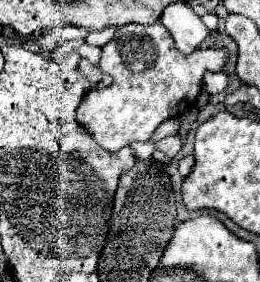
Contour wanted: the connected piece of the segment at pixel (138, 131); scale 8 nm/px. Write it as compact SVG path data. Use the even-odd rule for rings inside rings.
M155 23L151 27L145 25L123 25L119 27L117 35L103 47L101 63L99 67L113 77L113 85L107 89L91 89L85 99L81 101L79 109L76 110L76 120L105 151L113 153L119 151L121 147L127 147L133 141L149 141L155 129L165 121L165 119L175 119L181 113L185 113L193 103L197 101L197 95L201 91L203 83L203 73L207 69L213 71L223 71L227 65L229 53L225 49L197 49L191 55L177 53L177 47L173 45L171 33L161 25Z

